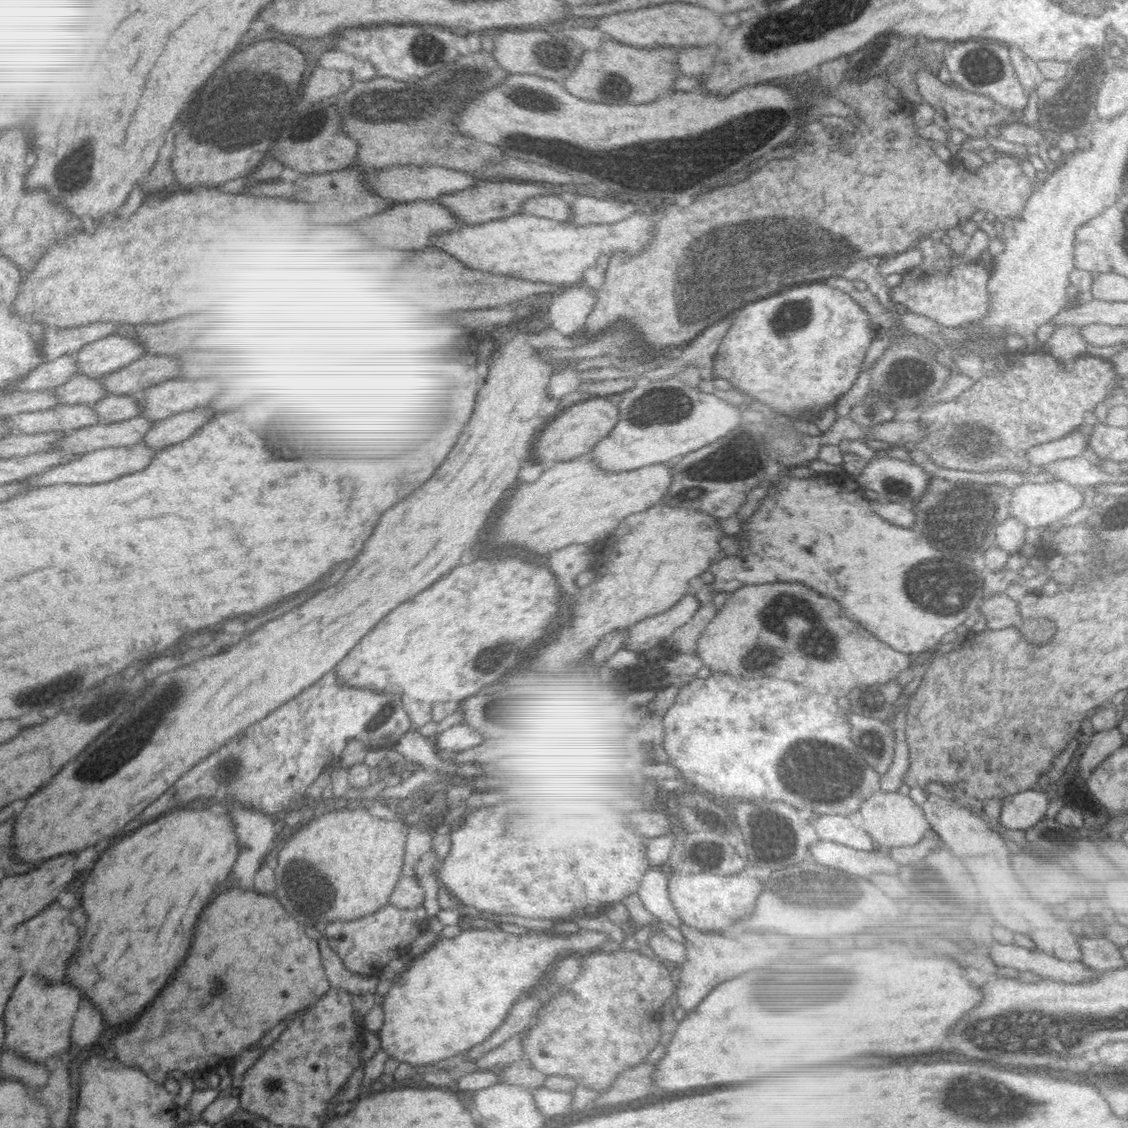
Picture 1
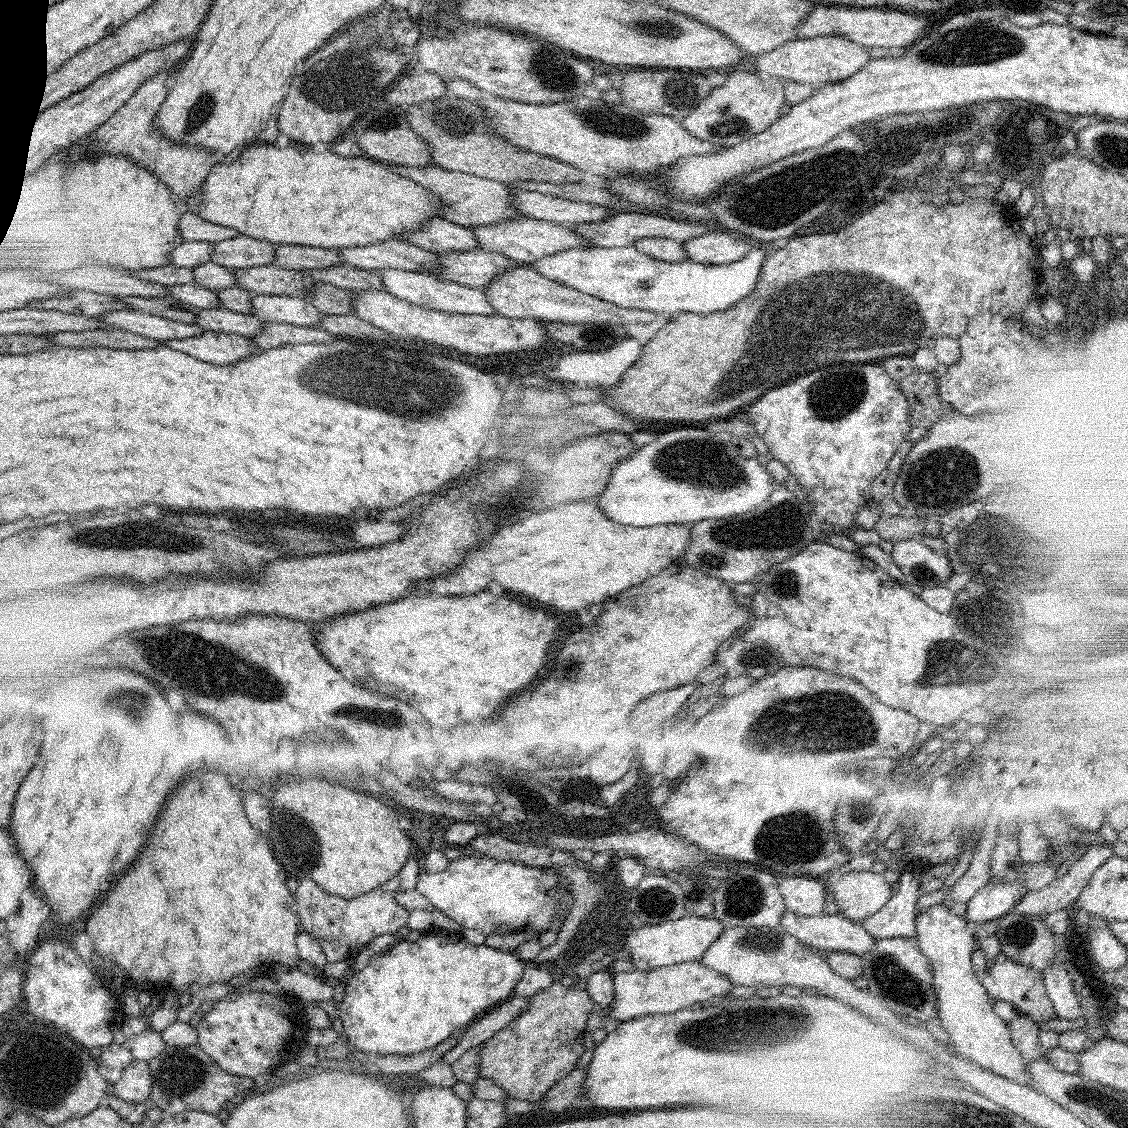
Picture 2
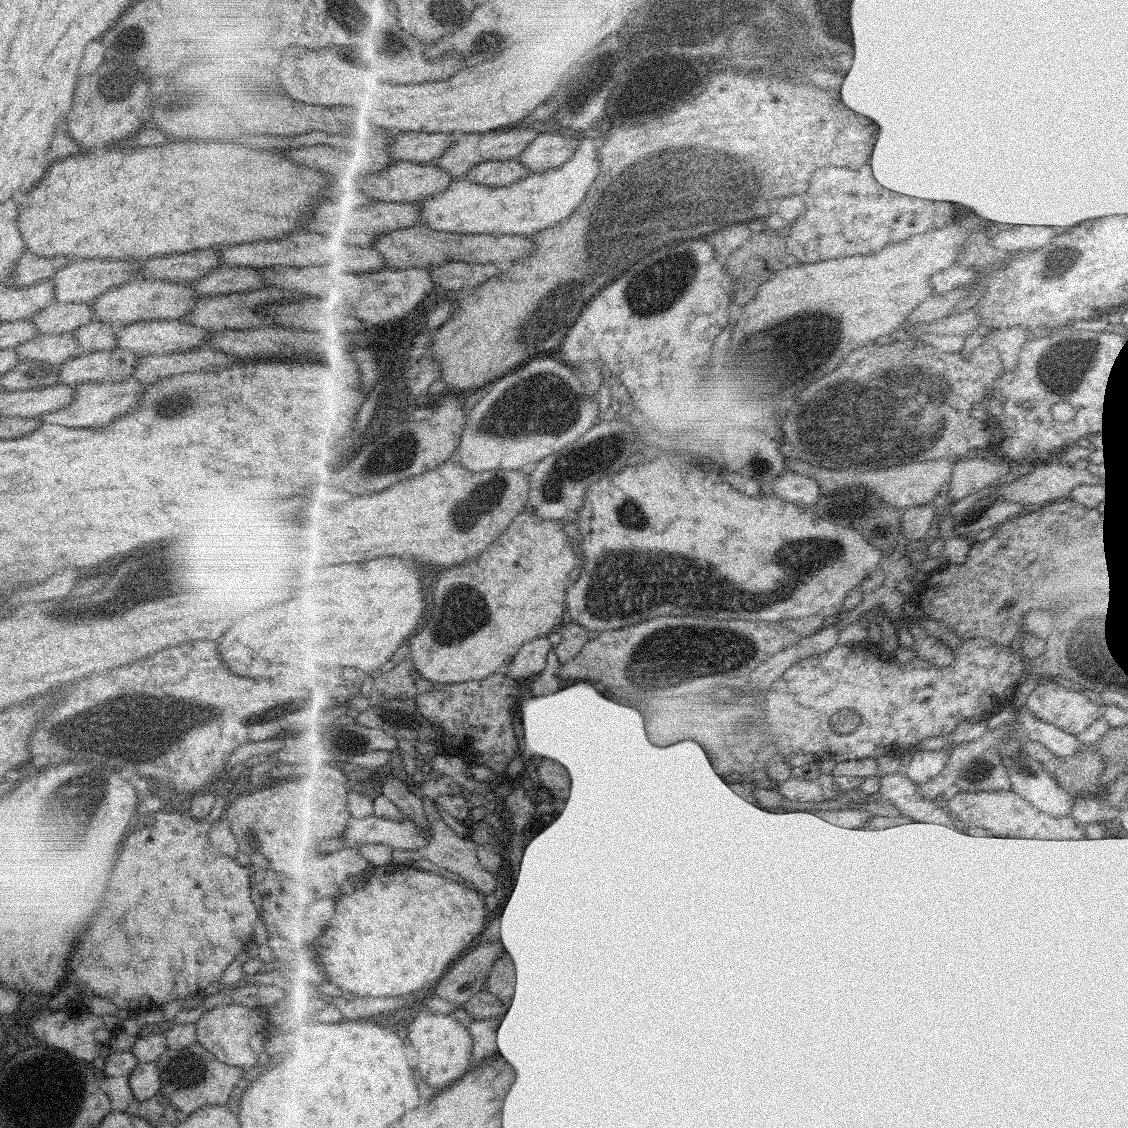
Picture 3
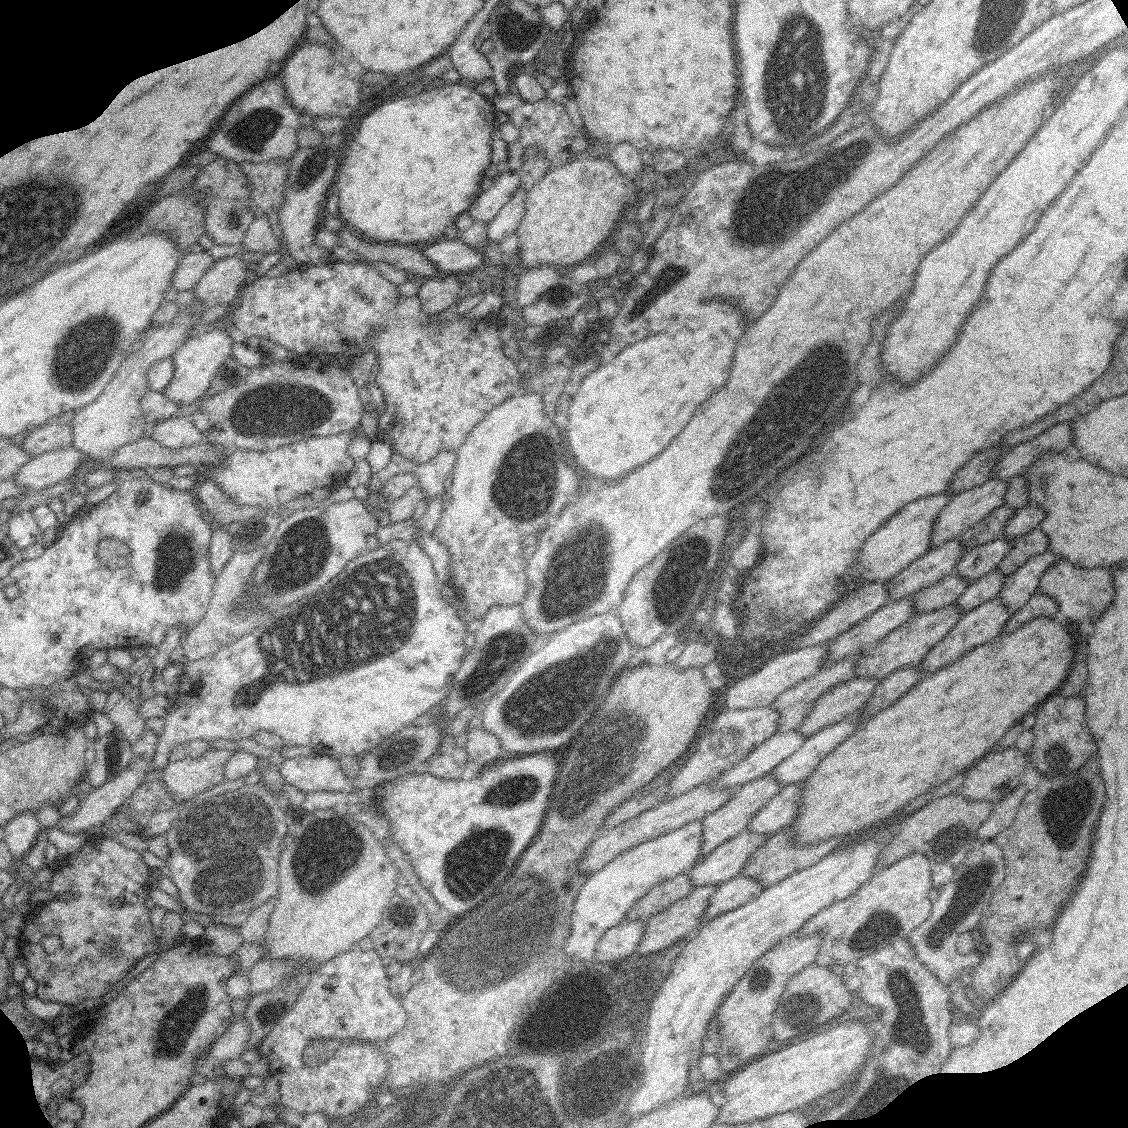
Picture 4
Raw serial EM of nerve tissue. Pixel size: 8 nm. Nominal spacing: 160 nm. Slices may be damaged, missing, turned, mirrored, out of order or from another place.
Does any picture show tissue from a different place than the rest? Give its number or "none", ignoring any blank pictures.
none

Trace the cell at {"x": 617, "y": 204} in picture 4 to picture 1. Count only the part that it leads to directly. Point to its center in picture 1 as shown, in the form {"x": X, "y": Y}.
{"x": 366, "y": 857}

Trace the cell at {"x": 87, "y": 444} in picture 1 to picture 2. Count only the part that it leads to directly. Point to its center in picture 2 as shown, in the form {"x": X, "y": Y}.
{"x": 239, "y": 323}

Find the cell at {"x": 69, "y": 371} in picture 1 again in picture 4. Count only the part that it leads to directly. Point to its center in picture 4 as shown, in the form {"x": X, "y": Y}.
{"x": 1019, "y": 586}

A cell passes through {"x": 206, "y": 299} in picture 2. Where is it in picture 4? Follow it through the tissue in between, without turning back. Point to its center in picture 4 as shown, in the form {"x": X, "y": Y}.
{"x": 983, "y": 559}

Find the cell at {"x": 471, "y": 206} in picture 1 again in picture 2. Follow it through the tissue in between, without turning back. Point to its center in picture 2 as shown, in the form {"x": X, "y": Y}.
{"x": 621, "y": 233}

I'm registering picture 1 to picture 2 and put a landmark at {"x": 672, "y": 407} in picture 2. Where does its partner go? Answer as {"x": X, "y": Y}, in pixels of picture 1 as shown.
{"x": 619, "y": 371}

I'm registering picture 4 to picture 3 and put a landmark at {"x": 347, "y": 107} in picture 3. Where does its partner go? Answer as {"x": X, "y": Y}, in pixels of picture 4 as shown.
{"x": 853, "y": 893}

